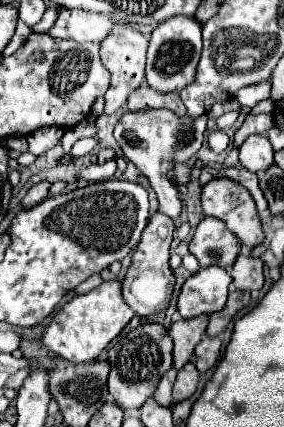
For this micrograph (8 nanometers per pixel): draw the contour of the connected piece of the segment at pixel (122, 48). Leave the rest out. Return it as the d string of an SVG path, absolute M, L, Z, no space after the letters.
M117 25L109 31L109 35L101 41L101 63L109 69L111 73L111 87L105 93L105 115L115 113L121 109L121 105L127 101L129 93L135 91L143 77L145 77L145 51L147 51L147 37L131 27Z

